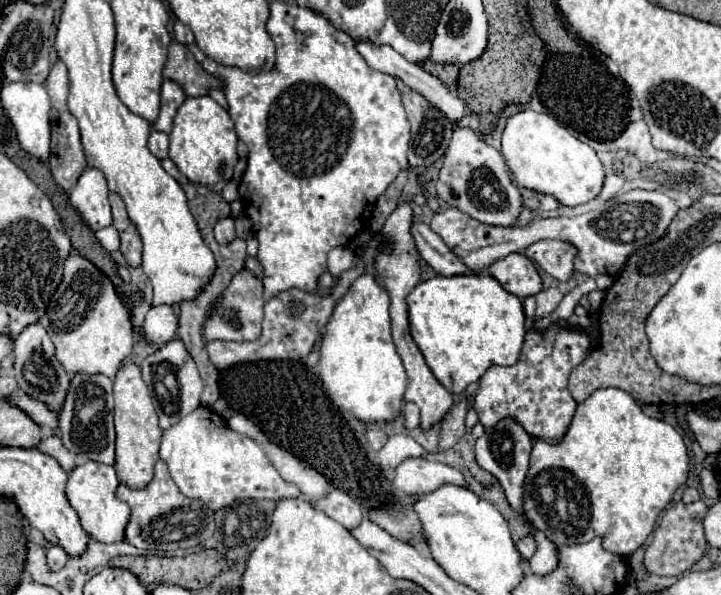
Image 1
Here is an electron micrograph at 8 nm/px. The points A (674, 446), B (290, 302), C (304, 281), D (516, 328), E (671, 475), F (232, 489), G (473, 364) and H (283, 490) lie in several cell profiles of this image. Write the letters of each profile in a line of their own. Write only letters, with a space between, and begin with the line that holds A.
A E
B
C
D G
F H

